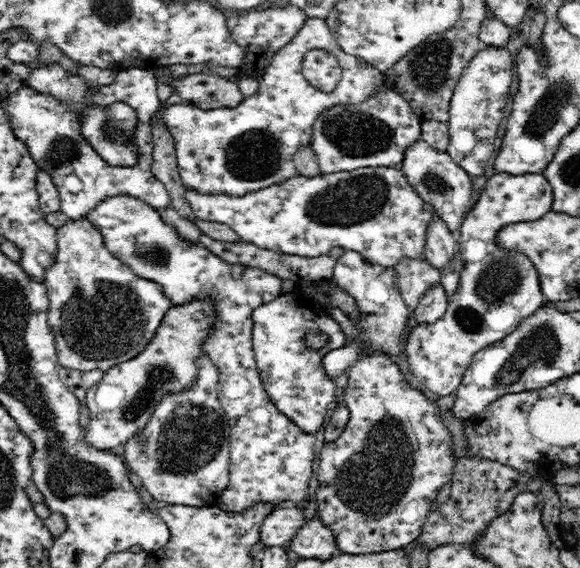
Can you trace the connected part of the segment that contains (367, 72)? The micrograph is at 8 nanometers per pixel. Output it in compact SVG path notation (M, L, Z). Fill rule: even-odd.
M308 18L294 41L272 58L273 63L258 80L258 91L236 107L204 111L192 104L174 104L158 108L152 128L162 122L170 130L184 189L188 186L200 192L242 196L299 175L293 155L298 149L311 146L315 117L324 108L362 101L385 81L376 67L342 51L329 25L319 18ZM310 50L326 50L335 55L342 72L334 91L318 91L302 76L305 55Z

